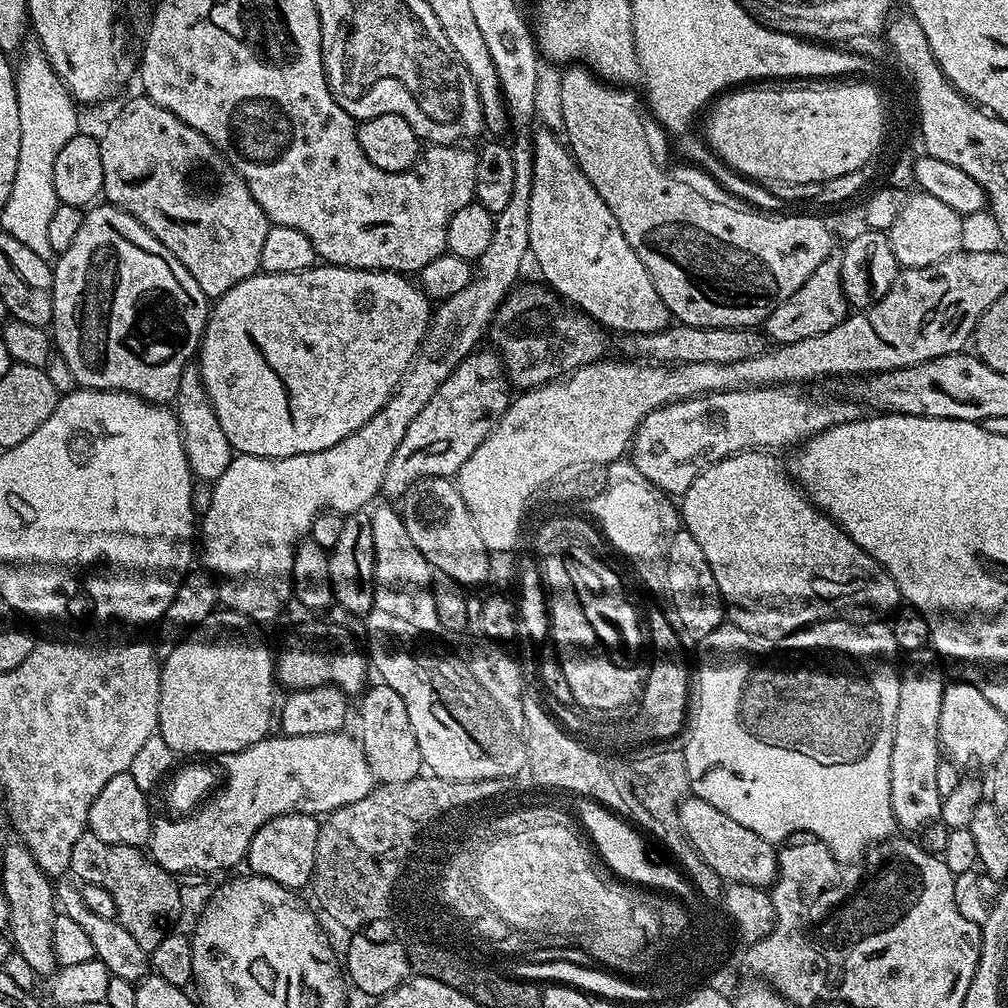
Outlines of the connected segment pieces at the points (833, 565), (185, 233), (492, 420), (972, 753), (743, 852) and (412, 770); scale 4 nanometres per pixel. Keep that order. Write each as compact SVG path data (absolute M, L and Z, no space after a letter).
M745 450L735 452L733 456L722 458L714 462L706 470L702 470L690 482L690 486L683 492L678 500L680 522L683 531L698 542L702 554L706 554L706 562L710 562L710 570L714 570L714 582L718 582L720 598L724 602L726 616L735 628L746 630L746 634L761 636L767 640L780 640L784 636L789 636L799 632L801 628L806 628L826 620L850 620L853 622L876 622L889 614L895 613L901 607L902 597L894 578L854 538L847 536L825 512L820 511L808 496L803 488L792 479L789 469L779 460L779 455L768 450Z
M143 94L137 96L137 100L130 101L128 109L117 120L109 122L104 136L99 137L102 150L102 178L104 179L103 199L115 208L122 209L126 214L138 218L138 222L142 222L142 226L146 226L146 230L150 230L150 234L154 234L154 238L158 238L158 242L162 242L162 246L166 246L166 250L170 250L170 254L174 254L174 258L178 258L178 262L182 262L182 266L186 266L186 270L194 274L194 282L202 286L202 294L210 298L225 296L231 288L238 286L238 282L260 272L262 246L266 243L266 234L270 227L268 215L262 210L262 206L258 206L258 202L254 202L250 190L244 184L243 178L237 174L236 169L232 167L232 163L201 132L194 130L194 126L186 126L182 118L170 114L170 110L158 106L147 96Z
M477 350L467 356L438 386L434 398L422 406L422 414L410 422L402 442L398 442L398 450L394 450L394 458L390 458L390 466L386 466L383 495L403 497L408 487L424 476L455 477L508 409L508 392L504 362L495 351Z
M967 682L960 684L945 683L942 694L942 715L938 718L938 738L941 753L952 764L960 768L976 768L984 759L995 761L1000 753L1000 723L1002 717L986 698L982 698L982 690Z
M694 795L681 799L680 829L694 850L702 854L710 870L720 875L721 881L767 889L776 880L777 845L754 834L754 830L746 830L746 826L734 822L730 814L722 814L722 810L710 806L710 802L702 802L702 798Z
M383 682L374 684L359 697L359 742L364 748L369 764L372 765L373 777L381 785L410 782L421 775L422 761L418 750L418 738L414 738L414 726L410 726L410 714L406 714L406 702L402 702L401 696Z

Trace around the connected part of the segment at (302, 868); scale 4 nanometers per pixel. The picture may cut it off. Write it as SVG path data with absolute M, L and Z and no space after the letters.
M297 812L266 822L266 826L254 834L254 842L250 842L246 857L247 871L254 876L270 878L270 882L278 882L278 886L300 890L312 878L320 828L321 821L317 817Z

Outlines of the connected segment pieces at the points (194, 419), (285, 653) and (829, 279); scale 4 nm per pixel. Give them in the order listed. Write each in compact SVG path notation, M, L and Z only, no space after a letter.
M189 366L182 370L182 378L178 382L178 394L174 401L176 421L180 424L182 446L186 450L188 469L197 481L214 482L226 474L226 466L230 466L233 450L218 422L218 414L214 414L214 406L206 394L206 386L200 377L200 369Z
M316 624L313 628L300 628L297 632L290 633L280 652L278 648L275 653L274 663L277 681L283 687L285 684L285 689L288 690L332 684L343 692L360 694L369 683L370 664L361 645L359 648L355 638L336 624Z
M829 254L822 262L822 266L818 266L818 270L814 270L814 274L810 274L810 278L806 278L806 282L802 282L802 286L798 286L798 290L794 290L794 294L790 294L786 302L782 302L782 306L778 306L764 319L762 332L776 346L802 342L802 338L834 330L834 326L842 323L849 312L850 305L842 290L840 256Z

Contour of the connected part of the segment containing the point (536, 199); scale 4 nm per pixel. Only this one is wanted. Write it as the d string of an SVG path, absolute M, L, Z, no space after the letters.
M537 131L533 142L533 190L530 191L528 250L531 259L536 259L536 264L544 275L543 283L569 305L591 316L597 324L613 333L657 332L667 328L670 313L662 302L646 266L642 266L630 242L626 242L626 234L622 234L618 218L610 214L610 206L602 202L598 190L590 186L586 174L582 174L565 141L557 136L552 132Z

